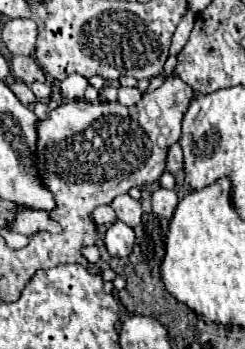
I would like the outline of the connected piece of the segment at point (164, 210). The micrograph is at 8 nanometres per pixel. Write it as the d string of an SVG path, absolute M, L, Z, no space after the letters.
M160 187L160 189L156 189L156 191L152 193L152 209L154 209L156 215L170 219L176 205L178 205L178 195L176 195L176 191L162 189L162 187Z

